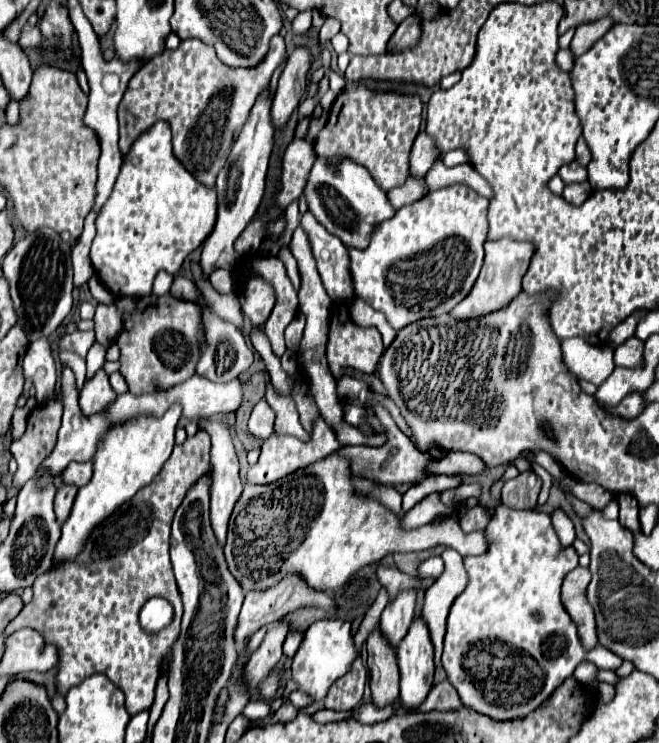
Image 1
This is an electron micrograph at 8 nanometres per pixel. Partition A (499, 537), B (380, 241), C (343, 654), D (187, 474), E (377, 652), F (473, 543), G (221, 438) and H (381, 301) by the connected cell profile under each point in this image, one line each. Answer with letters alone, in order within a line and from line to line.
A
B H
C
D
E
F
G

